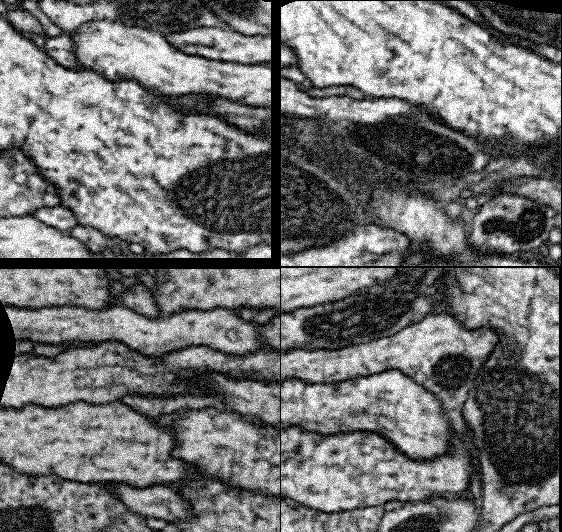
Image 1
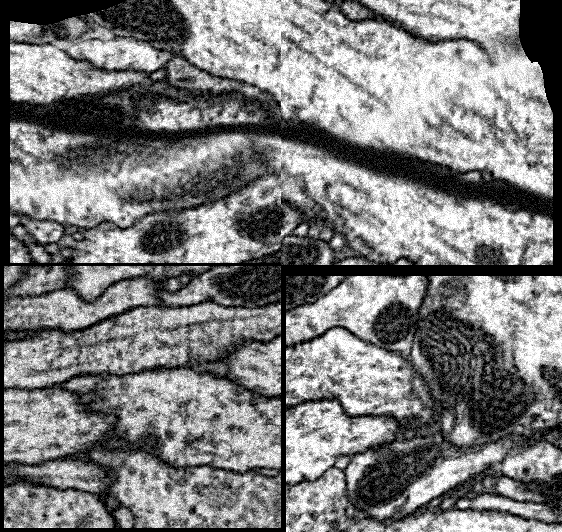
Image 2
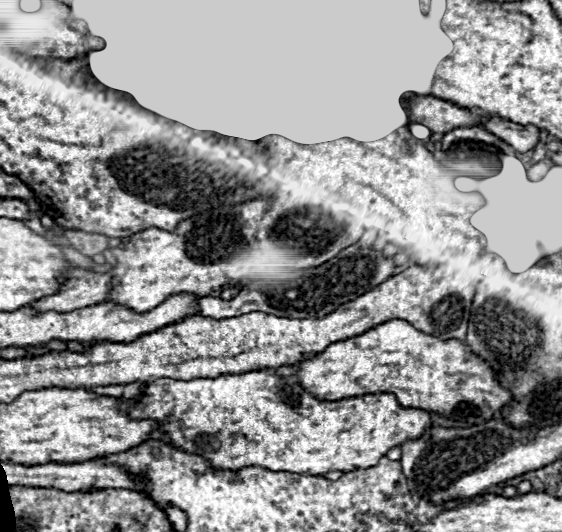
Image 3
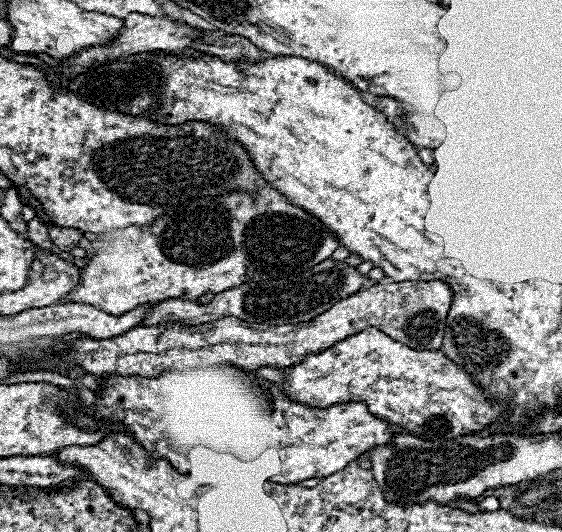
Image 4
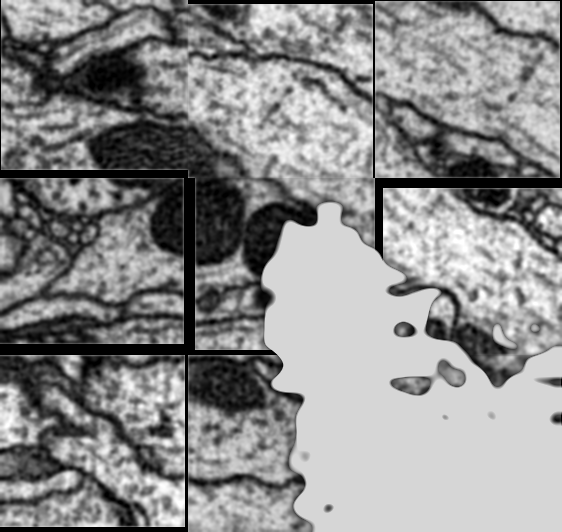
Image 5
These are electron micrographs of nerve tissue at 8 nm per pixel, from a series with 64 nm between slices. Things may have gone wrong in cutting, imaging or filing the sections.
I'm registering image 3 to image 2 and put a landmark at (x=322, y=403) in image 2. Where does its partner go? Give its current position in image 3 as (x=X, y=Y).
(x=377, y=394)

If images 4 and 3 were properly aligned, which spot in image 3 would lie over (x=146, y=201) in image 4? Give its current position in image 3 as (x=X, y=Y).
(x=163, y=202)

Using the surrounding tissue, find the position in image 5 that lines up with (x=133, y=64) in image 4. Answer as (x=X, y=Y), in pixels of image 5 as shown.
(x=133, y=56)

